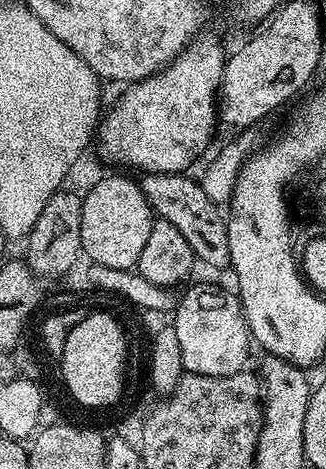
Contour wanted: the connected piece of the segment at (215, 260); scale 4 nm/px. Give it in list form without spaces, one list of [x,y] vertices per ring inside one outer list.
[[[145,173],[139,179],[142,192],[151,204],[153,211],[163,221],[174,224],[182,236],[186,236],[186,244],[196,253],[197,259],[216,270],[227,271],[232,265],[230,260],[230,236],[226,214],[221,207],[206,196],[206,192],[195,177],[188,178],[187,173],[182,174],[149,174]]]

